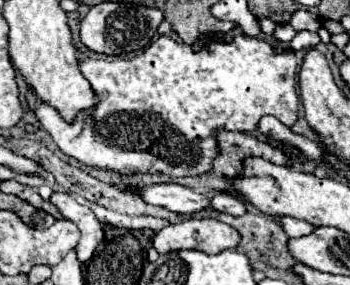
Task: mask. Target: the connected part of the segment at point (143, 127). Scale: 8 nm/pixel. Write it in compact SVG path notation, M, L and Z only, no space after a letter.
M168 35L158 37L142 55L134 59L80 59L80 73L92 85L98 103L92 109L80 111L72 123L46 105L34 91L26 93L28 107L36 113L42 127L50 133L54 143L68 157L96 169L112 171L118 175L136 173L164 173L168 177L196 177L212 171L214 159L222 153L216 141L220 131L252 133L260 117L274 115L286 127L296 123L299 95L296 78L298 61L290 49L272 45L260 37L236 35L230 43L212 41L202 51L194 53L190 45L174 41Z

